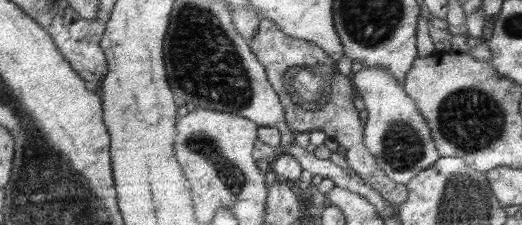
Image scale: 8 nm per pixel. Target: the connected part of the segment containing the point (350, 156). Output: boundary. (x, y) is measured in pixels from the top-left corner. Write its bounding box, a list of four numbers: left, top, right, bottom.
[249,17,407,205]

